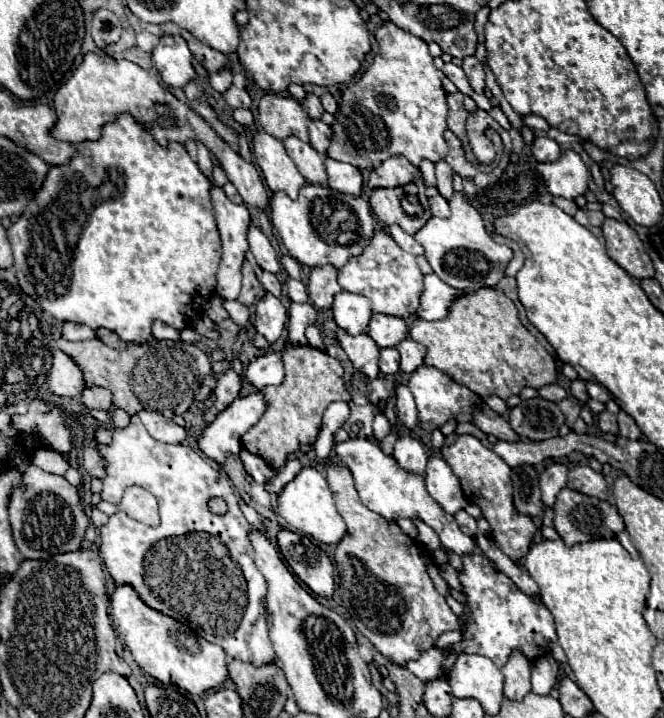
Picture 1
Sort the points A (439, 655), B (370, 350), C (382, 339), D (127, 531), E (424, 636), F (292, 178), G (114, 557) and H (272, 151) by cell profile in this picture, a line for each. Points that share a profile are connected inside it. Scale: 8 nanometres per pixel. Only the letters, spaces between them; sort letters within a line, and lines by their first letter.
A
B
C
D G
E
F H

